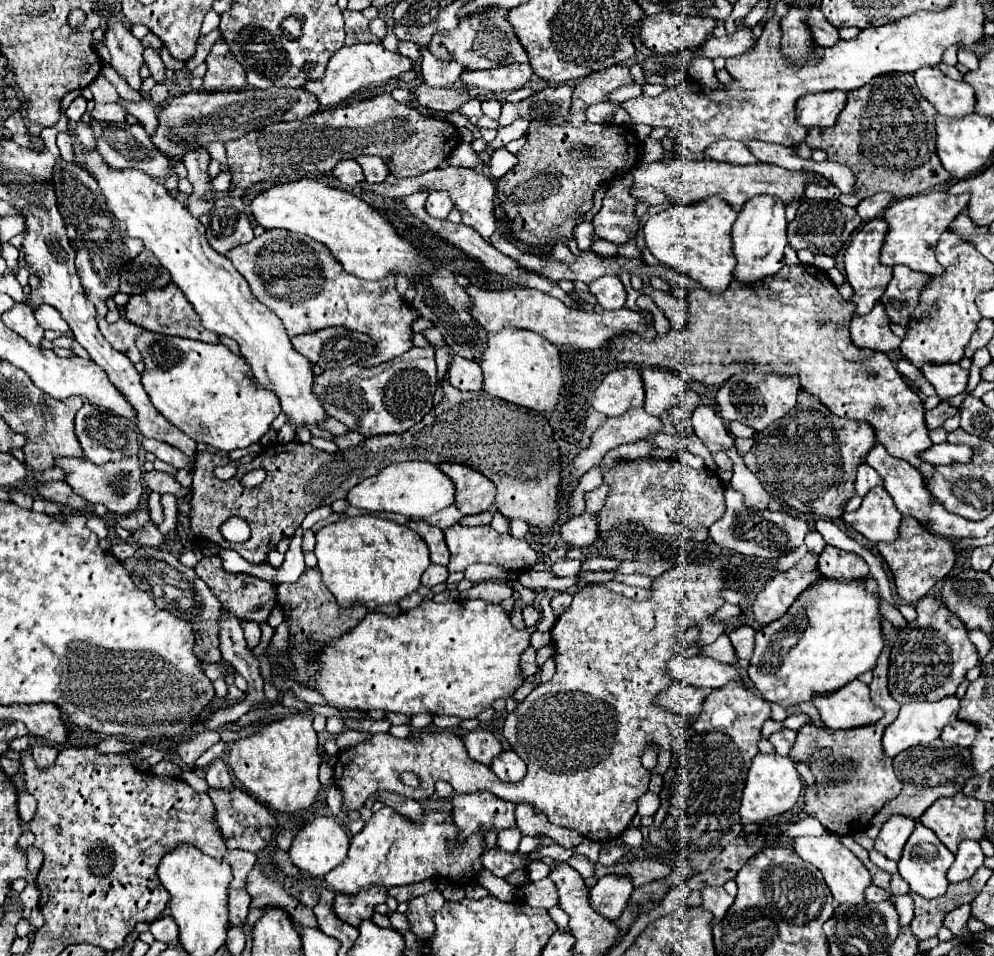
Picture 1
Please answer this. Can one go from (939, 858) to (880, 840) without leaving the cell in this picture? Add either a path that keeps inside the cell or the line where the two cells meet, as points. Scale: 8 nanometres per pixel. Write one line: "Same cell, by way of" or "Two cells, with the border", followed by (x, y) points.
Two cells, with the border (898, 862), (902, 857), (902, 852), (905, 843), (907, 842), (907, 839), (909, 839), (911, 833), (913, 833), (914, 831), (916, 822)

